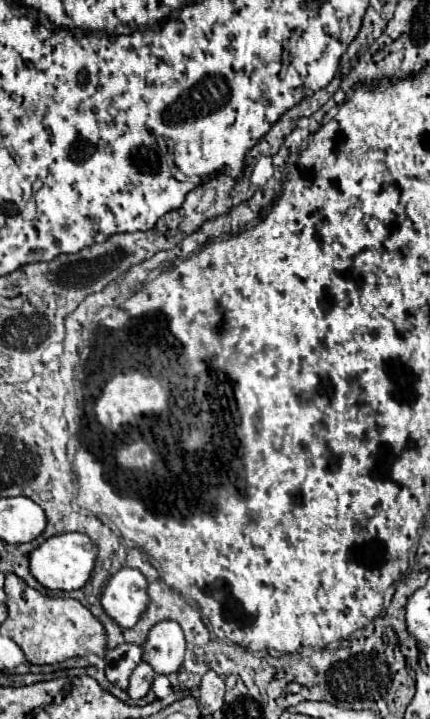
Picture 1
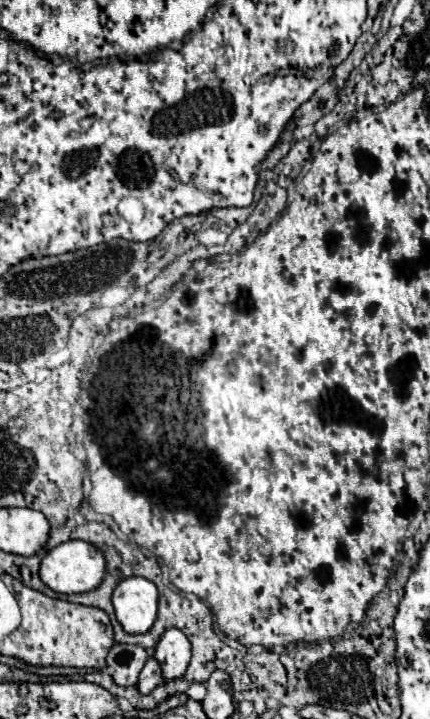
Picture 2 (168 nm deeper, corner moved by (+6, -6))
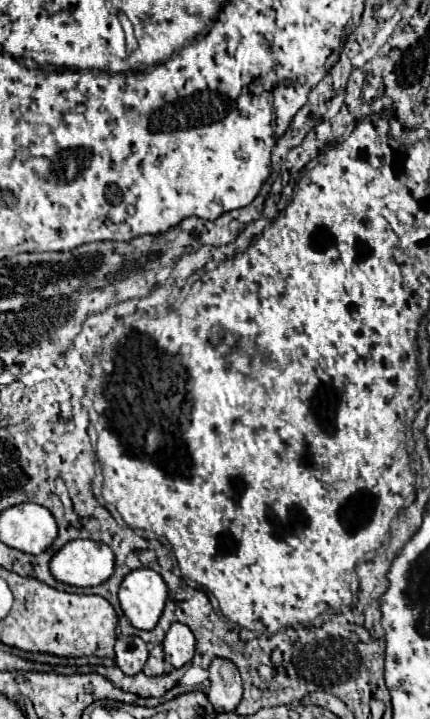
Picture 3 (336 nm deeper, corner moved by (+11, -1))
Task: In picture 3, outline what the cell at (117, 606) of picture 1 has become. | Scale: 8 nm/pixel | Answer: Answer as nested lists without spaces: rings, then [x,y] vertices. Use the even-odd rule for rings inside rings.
[[[134,569],[124,577],[118,599],[130,623],[136,629],[148,631],[156,627],[164,611],[168,599],[168,585],[154,569]]]

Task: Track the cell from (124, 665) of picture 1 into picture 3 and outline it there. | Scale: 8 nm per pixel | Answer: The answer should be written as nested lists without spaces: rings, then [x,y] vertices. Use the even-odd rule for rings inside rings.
[[[120,635],[116,641],[116,665],[126,675],[136,675],[144,669],[148,659],[148,647],[140,637]]]

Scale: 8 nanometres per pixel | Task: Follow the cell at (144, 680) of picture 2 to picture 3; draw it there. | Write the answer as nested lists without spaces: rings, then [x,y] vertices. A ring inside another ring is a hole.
[[[156,645],[156,647],[150,649],[144,673],[146,675],[162,675],[164,673],[164,651],[162,651],[162,645]]]

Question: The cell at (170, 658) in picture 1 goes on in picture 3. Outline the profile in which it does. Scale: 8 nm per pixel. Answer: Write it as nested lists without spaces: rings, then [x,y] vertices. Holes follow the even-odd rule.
[[[172,623],[162,645],[164,645],[166,663],[174,665],[176,669],[190,663],[194,657],[194,651],[196,651],[196,639],[194,639],[190,627],[184,623]]]

